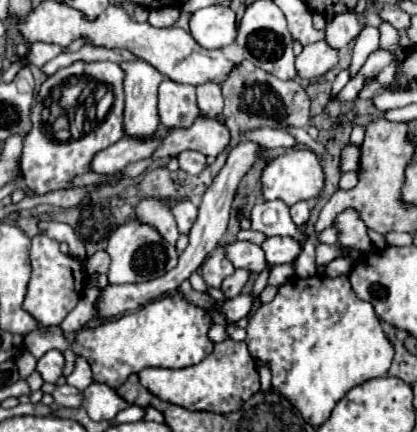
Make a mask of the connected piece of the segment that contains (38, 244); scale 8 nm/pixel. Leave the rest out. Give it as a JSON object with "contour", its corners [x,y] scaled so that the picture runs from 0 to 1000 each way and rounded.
{"contour":[[[94,539],[74,553],[74,650],[55,697],[55,715],[70,720],[98,752],[141,752],[161,725],[194,692],[209,637],[199,632],[199,609],[170,590],[146,586],[141,563],[108,539]]]}

